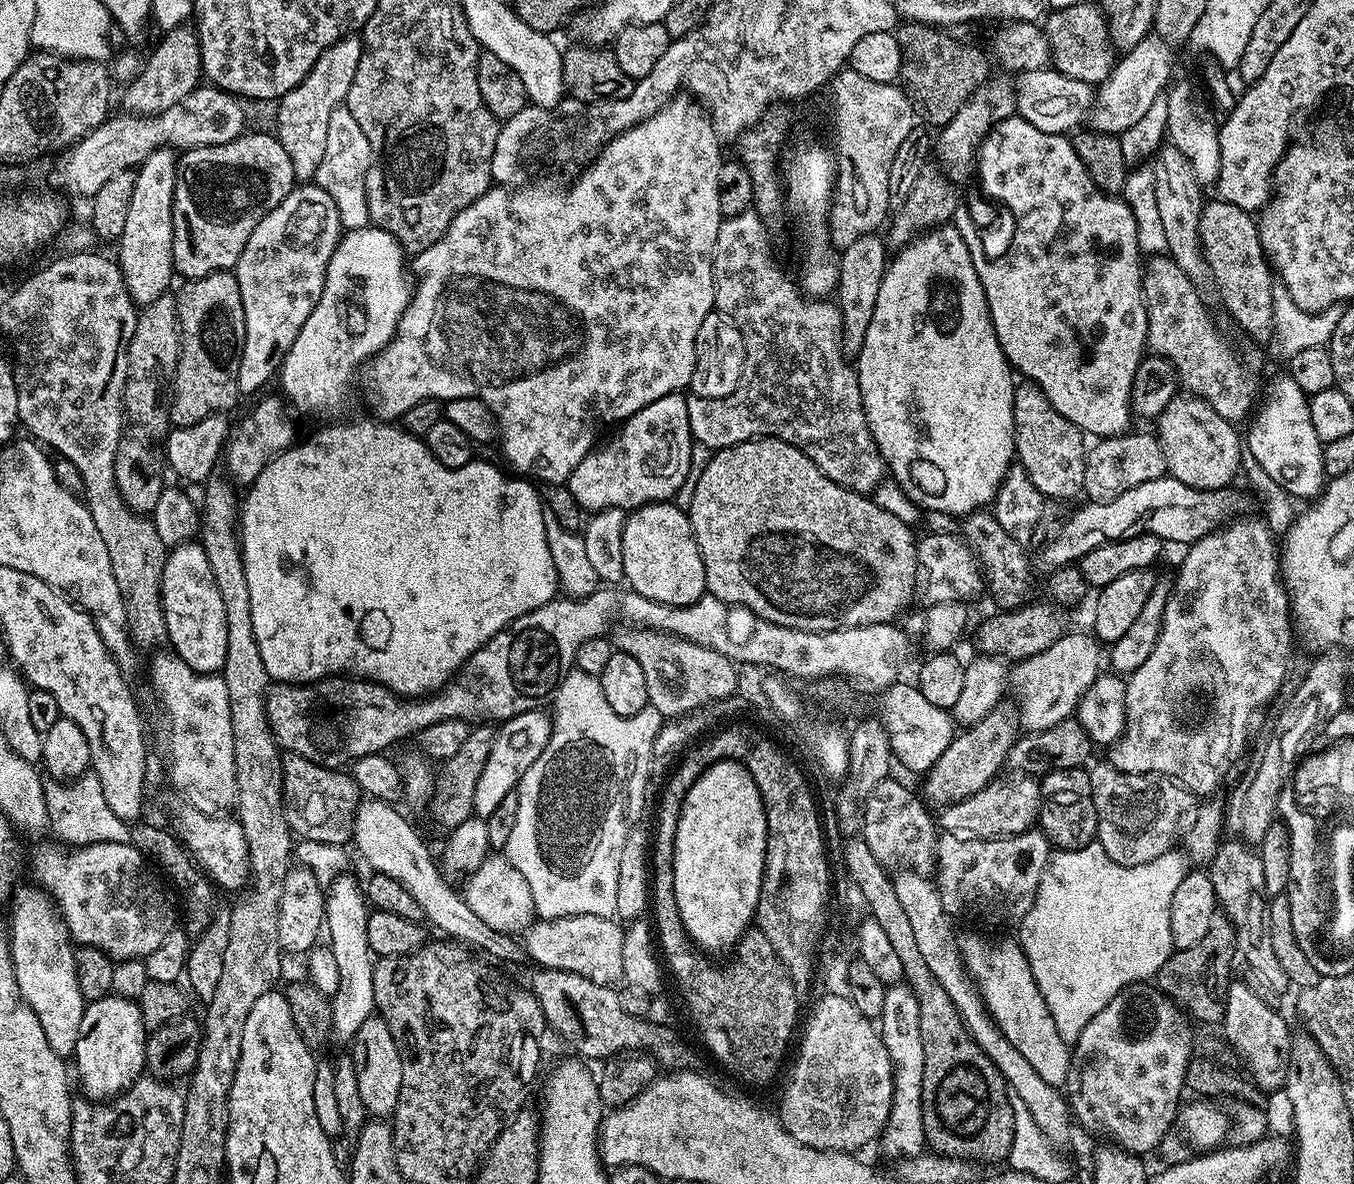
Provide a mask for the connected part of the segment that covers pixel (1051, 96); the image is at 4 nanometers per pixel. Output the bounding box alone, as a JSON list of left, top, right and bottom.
[1014,66,1094,134]

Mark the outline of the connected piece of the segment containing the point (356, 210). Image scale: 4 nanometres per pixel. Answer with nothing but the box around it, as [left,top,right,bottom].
[314,106,372,230]

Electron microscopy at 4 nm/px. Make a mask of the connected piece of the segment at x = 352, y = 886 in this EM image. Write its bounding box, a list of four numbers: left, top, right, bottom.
[324,874,376,1042]

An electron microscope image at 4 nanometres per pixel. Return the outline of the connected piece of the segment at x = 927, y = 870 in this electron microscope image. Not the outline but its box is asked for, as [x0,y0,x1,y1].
[860,778,939,876]

